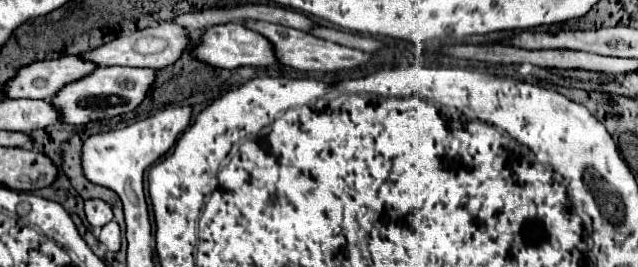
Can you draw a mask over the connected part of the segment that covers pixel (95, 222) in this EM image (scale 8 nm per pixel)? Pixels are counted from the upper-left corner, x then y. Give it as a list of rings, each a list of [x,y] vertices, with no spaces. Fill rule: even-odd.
[[[86,200],[84,212],[86,212],[86,222],[92,228],[102,228],[104,224],[108,224],[112,220],[110,204],[106,204],[104,200]]]

